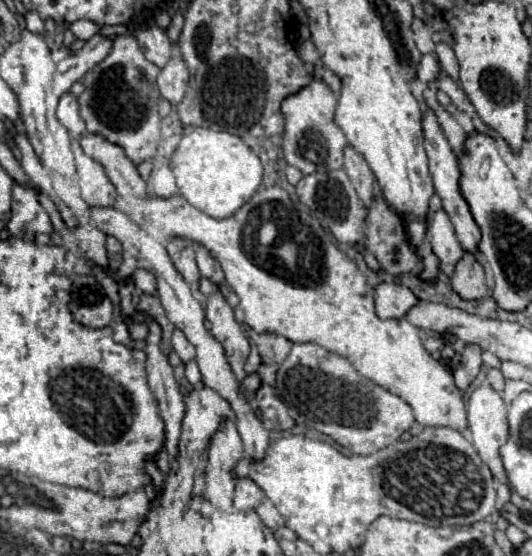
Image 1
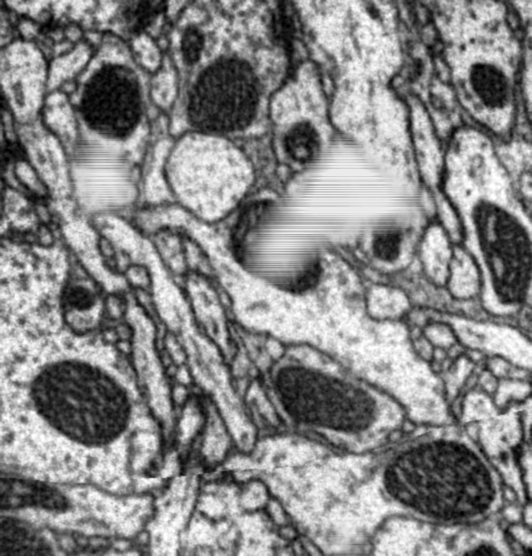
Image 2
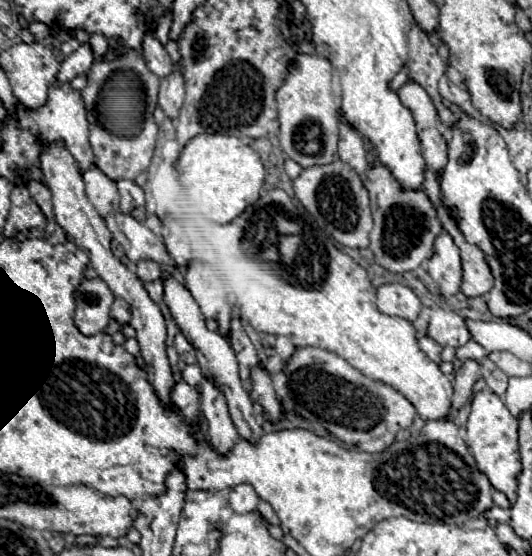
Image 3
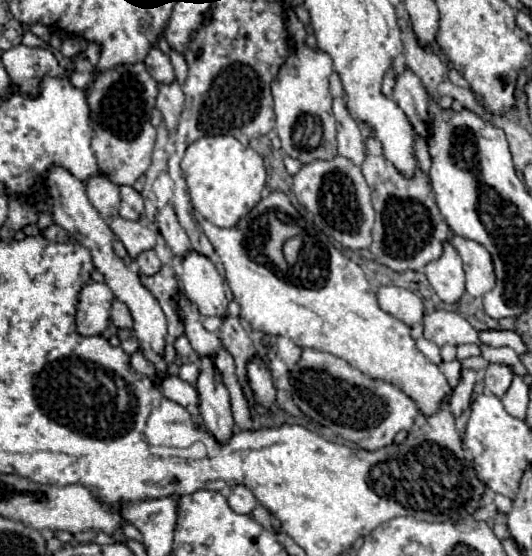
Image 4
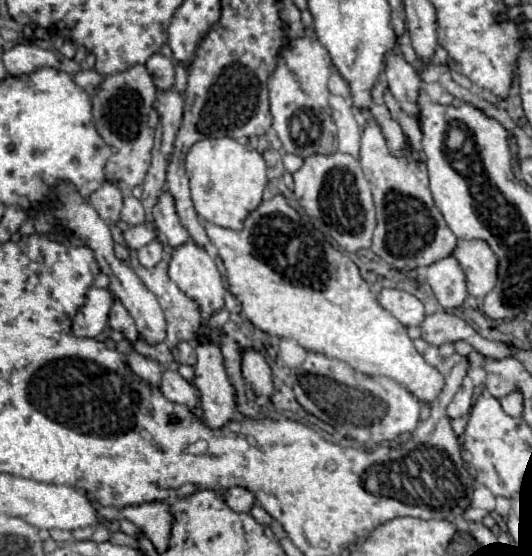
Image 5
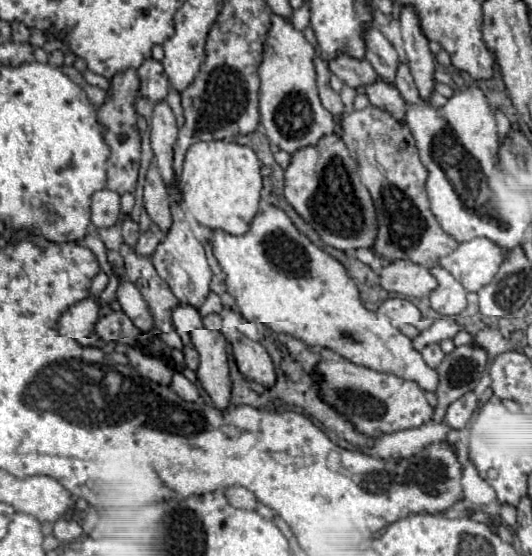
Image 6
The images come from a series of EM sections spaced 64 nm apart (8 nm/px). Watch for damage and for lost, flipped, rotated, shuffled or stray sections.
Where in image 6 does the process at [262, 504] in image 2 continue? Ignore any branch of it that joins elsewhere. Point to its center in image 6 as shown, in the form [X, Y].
[240, 498]

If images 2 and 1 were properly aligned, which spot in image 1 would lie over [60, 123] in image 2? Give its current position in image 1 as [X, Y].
[69, 122]

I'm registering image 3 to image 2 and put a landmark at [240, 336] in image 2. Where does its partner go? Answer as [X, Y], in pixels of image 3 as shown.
[249, 335]

